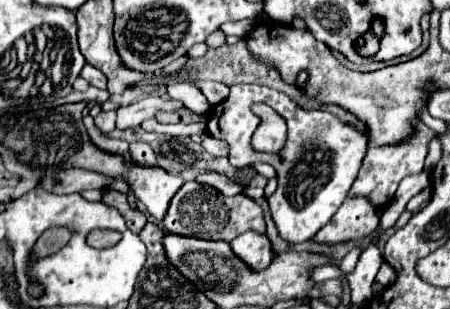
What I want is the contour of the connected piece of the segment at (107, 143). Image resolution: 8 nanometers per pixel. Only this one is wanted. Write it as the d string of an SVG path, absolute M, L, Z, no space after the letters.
M84 116L84 126L86 126L86 130L88 130L88 136L92 138L92 142L94 142L100 150L104 150L104 152L108 152L108 154L120 154L122 158L130 160L128 142L124 142L124 140L114 140L114 138L104 136L104 134L94 126L92 116Z

